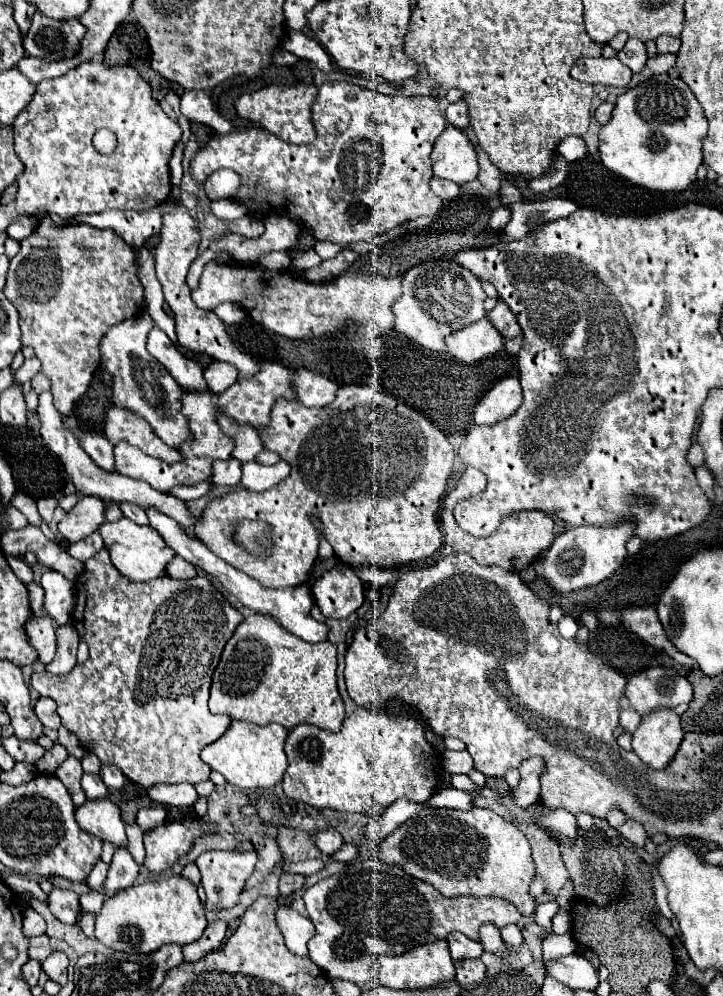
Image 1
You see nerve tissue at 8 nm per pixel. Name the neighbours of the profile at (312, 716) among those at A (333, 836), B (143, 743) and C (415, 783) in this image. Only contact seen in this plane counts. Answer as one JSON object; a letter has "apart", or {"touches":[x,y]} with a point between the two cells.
{"A":"apart","B":{"touches":[213,674]},"C":{"touches":[320,727]}}

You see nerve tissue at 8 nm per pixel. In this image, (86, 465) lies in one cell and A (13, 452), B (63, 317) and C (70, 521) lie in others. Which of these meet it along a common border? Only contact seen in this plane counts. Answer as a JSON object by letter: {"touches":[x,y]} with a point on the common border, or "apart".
{"A":{"touches":[50,449]},"B":{"touches":[53,403]},"C":{"touches":[94,495]}}

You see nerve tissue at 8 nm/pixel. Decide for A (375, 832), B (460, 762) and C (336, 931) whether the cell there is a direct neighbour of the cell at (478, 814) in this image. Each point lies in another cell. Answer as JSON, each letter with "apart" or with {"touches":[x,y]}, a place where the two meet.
{"A":{"touches":[401,825]},"B":"apart","C":{"touches":[450,897]}}

